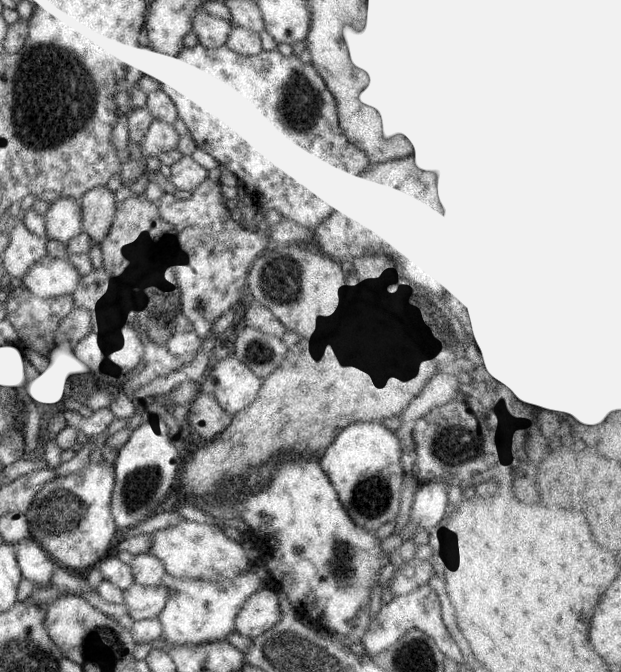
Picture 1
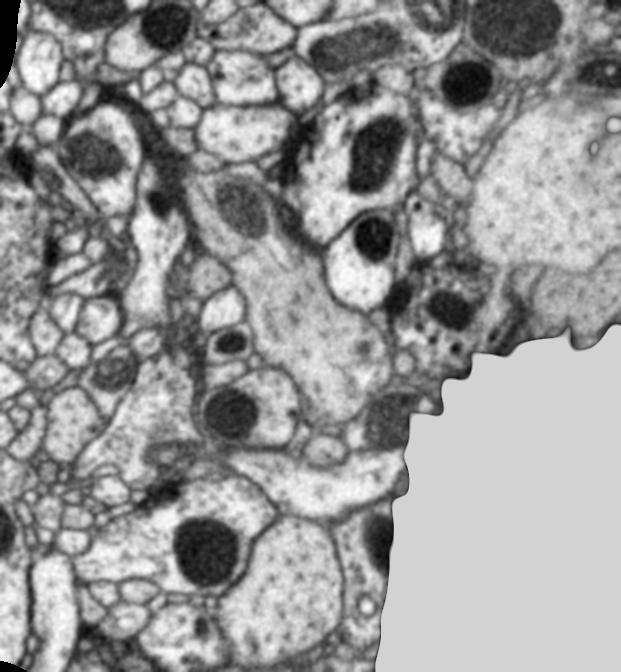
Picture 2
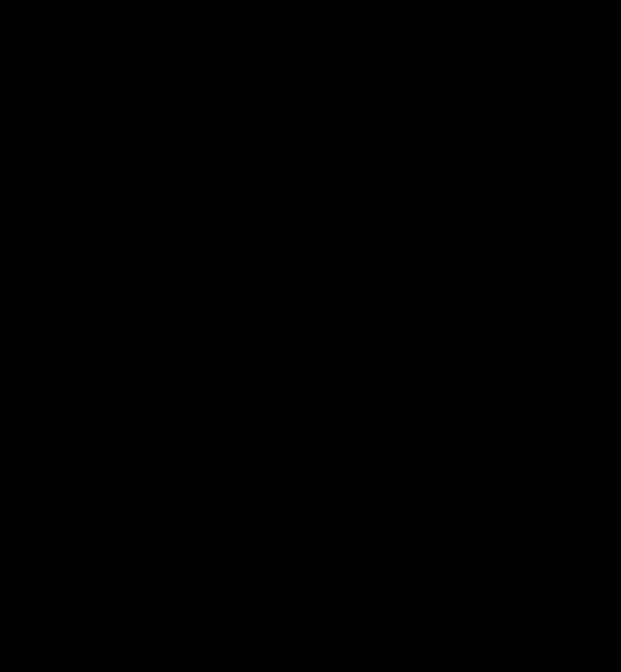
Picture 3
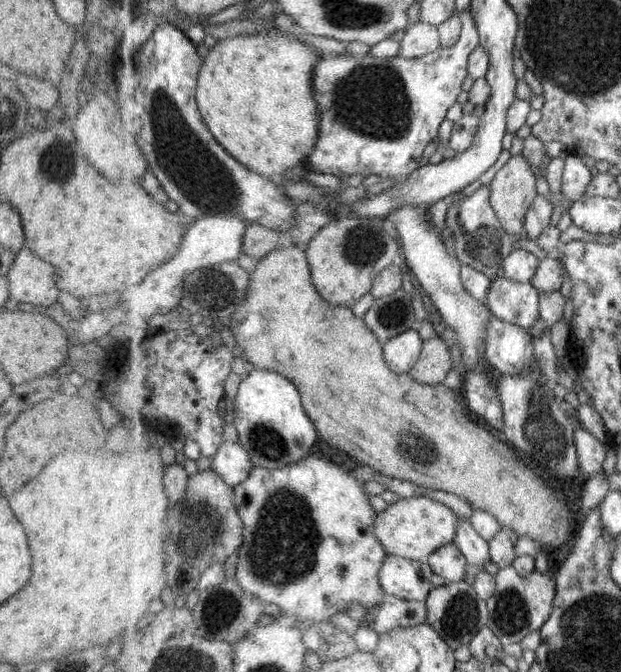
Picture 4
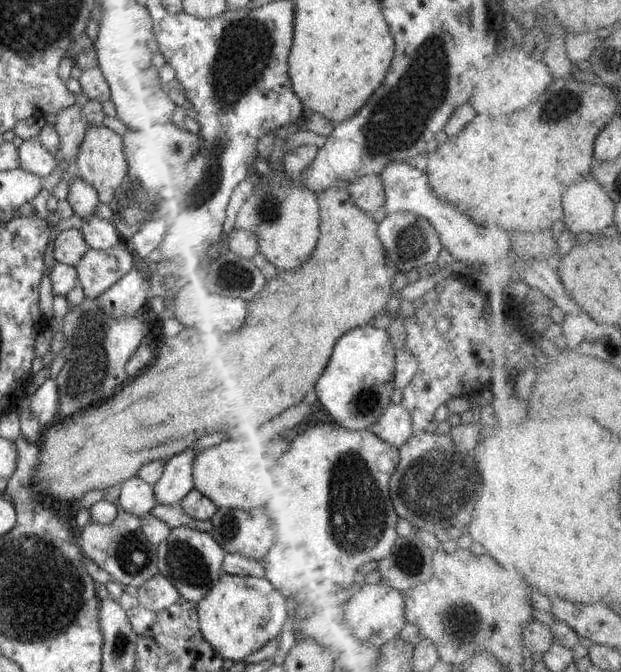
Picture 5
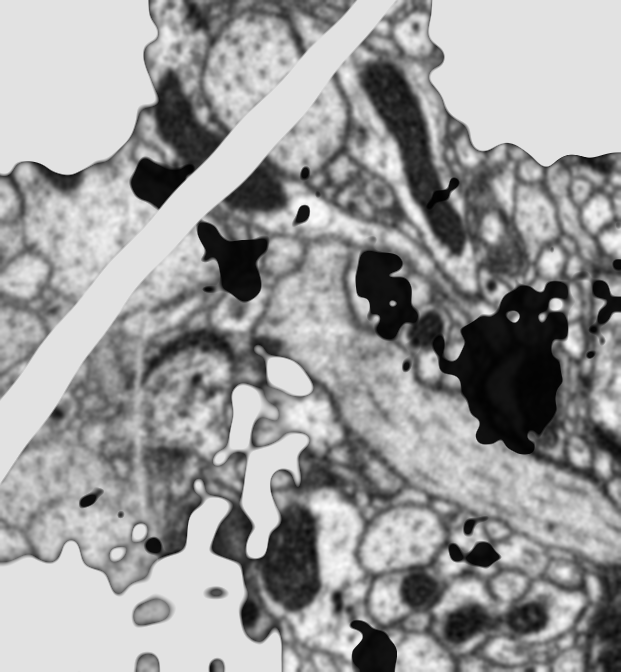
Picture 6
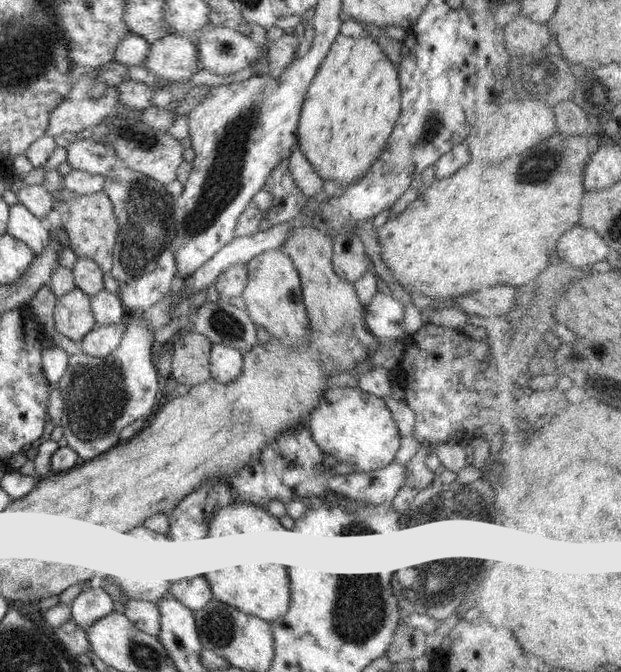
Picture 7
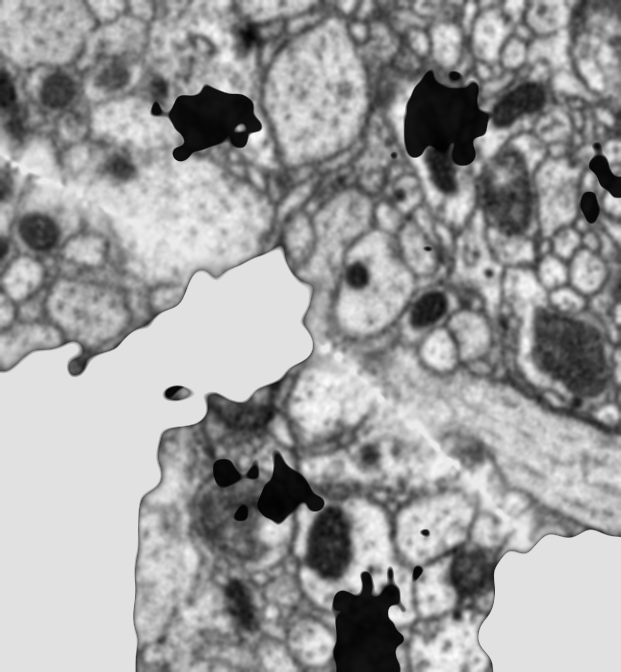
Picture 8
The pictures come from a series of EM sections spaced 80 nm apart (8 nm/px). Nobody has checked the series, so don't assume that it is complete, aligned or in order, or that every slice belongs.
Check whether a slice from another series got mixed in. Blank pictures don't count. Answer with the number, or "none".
none

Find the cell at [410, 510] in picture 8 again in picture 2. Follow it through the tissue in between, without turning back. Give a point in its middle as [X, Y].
[234, 133]

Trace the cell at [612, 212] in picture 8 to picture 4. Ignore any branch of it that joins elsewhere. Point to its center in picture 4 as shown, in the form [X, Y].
[577, 178]

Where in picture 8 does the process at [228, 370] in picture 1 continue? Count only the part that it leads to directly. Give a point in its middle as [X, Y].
[439, 350]

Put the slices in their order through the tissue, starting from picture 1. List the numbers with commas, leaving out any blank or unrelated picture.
1, 2, 4, 5, 6, 7, 8

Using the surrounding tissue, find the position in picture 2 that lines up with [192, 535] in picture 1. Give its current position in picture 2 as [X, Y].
[220, 151]

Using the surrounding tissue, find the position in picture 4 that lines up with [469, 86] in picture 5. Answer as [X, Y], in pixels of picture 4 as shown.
[139, 143]

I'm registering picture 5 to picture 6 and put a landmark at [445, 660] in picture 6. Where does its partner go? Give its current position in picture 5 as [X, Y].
[204, 602]

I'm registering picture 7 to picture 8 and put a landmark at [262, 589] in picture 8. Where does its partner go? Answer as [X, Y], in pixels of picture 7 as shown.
[427, 631]

